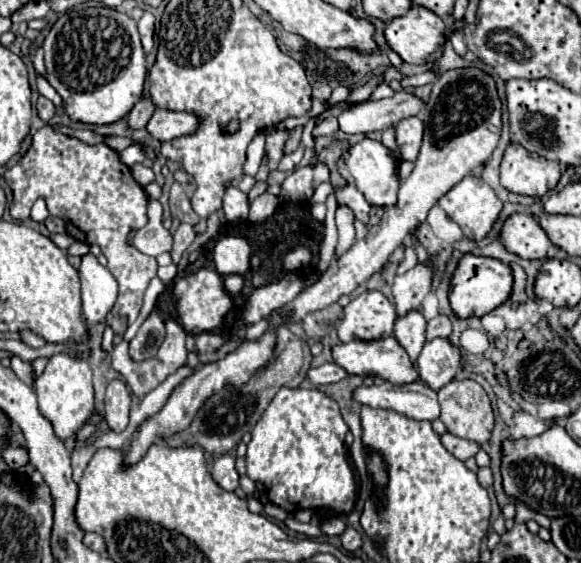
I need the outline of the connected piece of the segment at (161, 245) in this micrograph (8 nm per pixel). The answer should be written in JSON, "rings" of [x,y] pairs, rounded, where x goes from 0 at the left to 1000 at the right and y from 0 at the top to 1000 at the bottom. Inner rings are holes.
{"rings":[[[272,355],[255,359],[255,398],[234,412],[231,437],[255,455],[296,444],[296,419],[279,401],[279,366]]]}

